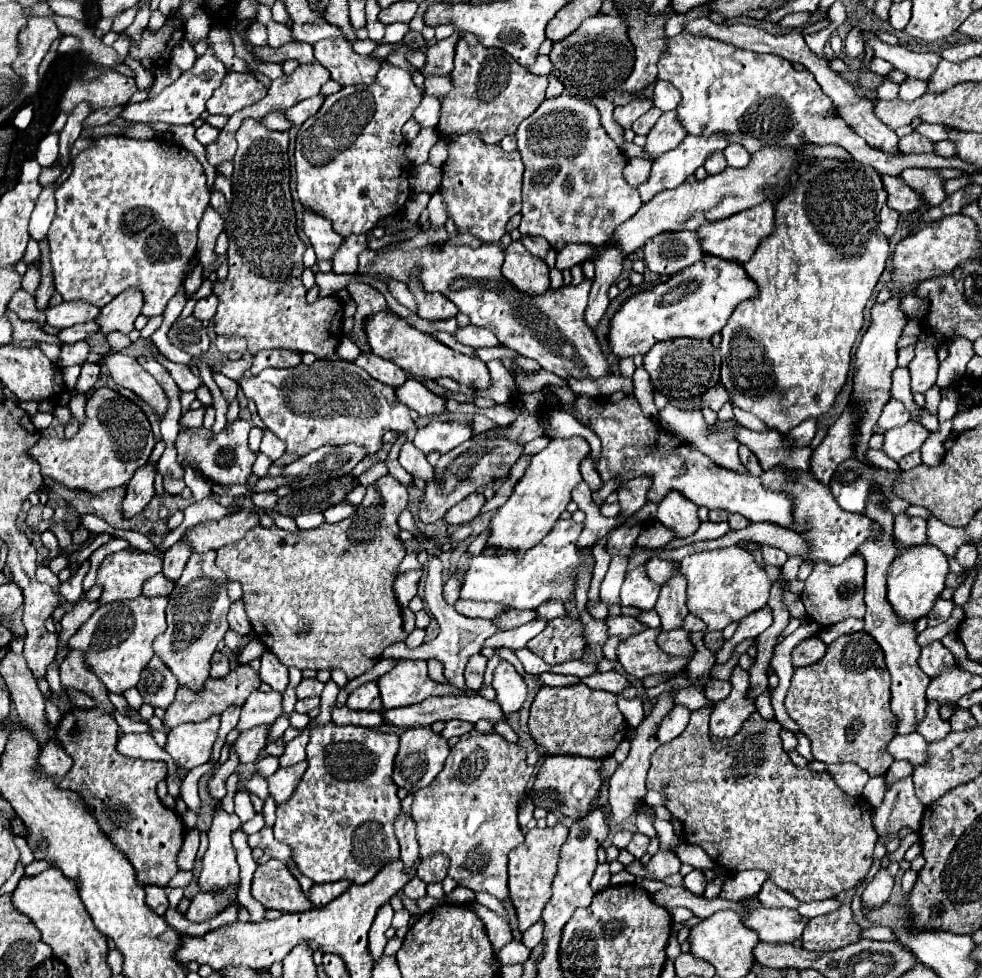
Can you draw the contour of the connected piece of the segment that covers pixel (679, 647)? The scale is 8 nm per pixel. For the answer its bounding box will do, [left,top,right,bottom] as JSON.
[656,628,696,656]

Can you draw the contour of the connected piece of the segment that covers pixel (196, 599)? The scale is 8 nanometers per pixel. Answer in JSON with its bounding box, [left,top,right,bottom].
[154,552,232,692]

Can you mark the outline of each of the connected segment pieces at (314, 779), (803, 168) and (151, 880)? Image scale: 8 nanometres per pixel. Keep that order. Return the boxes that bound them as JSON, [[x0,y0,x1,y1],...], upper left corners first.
[[274,720,400,884],[720,158,890,434],[56,650,184,888]]

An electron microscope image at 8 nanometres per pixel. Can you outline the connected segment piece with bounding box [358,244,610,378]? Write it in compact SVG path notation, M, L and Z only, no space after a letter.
M442 244L410 252L400 248L382 252L368 248L358 256L358 274L380 278L386 284L390 280L410 284L410 278L416 276L426 294L440 292L454 302L474 326L492 330L500 344L536 360L544 370L554 372L560 378L600 378L610 374L606 356L602 354L594 332L584 322L592 282L584 280L580 286L562 286L558 290L548 288L548 292L540 296L518 294L500 272L502 262L504 252L498 244L482 244L478 248Z

